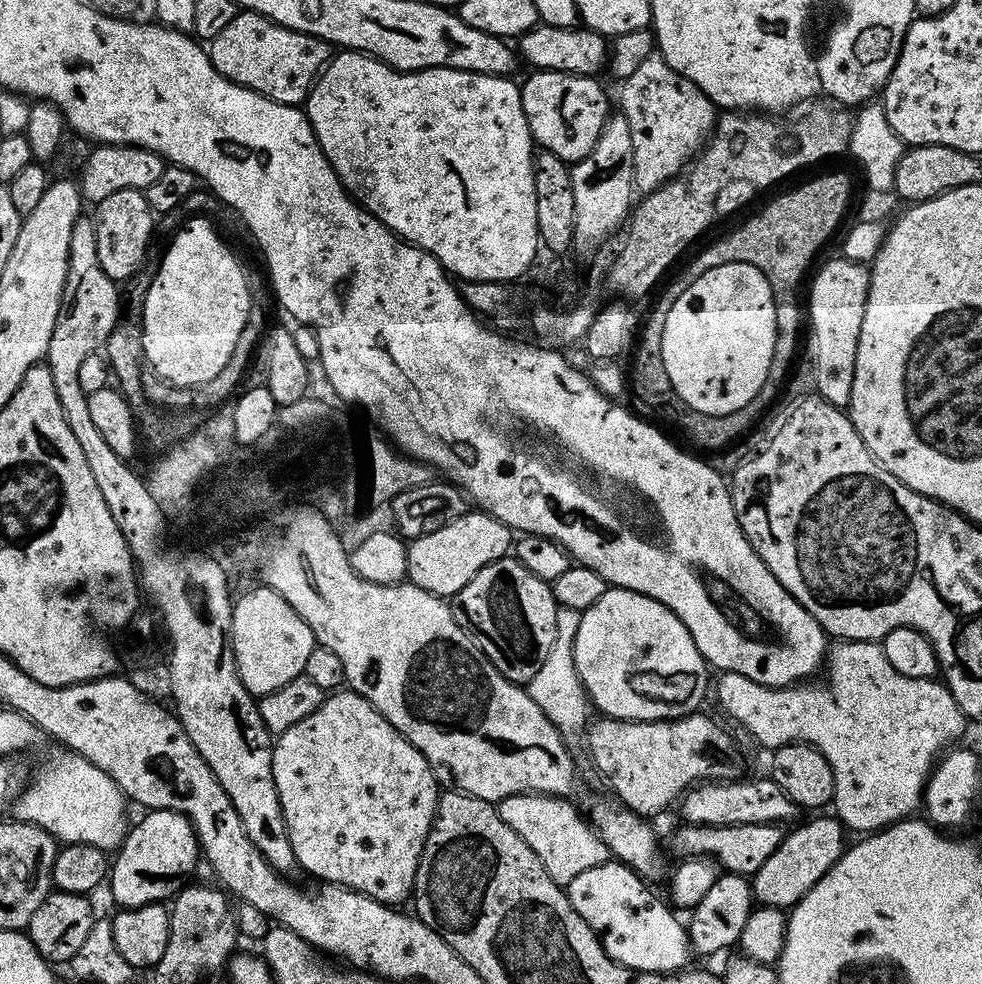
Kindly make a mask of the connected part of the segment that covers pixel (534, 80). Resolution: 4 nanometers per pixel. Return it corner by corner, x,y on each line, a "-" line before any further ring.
536,70
532,74
528,81
520,84
520,97
533,141
543,151
553,152
566,162
586,158
594,150
610,115
608,96
600,80
596,76
566,72

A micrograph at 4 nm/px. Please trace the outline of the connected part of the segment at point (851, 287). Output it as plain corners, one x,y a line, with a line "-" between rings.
837,258
820,268
820,273
812,280
812,293
806,296
806,324
812,327
812,333
807,333
808,356
812,359
812,380
823,399
837,406
844,406
851,401
852,383
854,382
854,366
858,354
858,338
862,330
862,318
868,301
868,281
870,272
863,263

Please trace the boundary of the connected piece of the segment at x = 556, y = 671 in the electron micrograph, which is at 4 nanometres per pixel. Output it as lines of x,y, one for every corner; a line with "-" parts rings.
567,610
560,612
558,634
548,655
548,660
542,662
542,670
538,670
538,674
534,674
534,678
529,680
526,685
528,692
534,698
534,702
538,702
538,706
548,715
550,722
564,734
574,731
576,716
578,719
584,720
588,716
588,708
590,709
588,694
584,690
584,685
580,683
580,676
576,672
572,657
572,643
576,637
579,621
579,612

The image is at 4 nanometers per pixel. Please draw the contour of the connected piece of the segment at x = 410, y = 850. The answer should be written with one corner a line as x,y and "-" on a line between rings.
336,690
331,693
325,699
324,703
320,705
318,710
314,710
314,714
310,714
306,718
302,718
302,722
298,722
294,726
290,726
290,730
279,733
275,737
272,746
272,773
274,774
274,782
276,783
276,789
278,790
278,798
280,799
280,805
284,811
284,821
288,827
288,833
290,834
290,846
294,846
294,854
296,855
296,863
302,869
305,868
312,876
317,876
317,881
327,882
330,884
339,884
341,888
350,888
353,892
360,892
363,896
372,896
376,900
381,900
384,904
389,906
400,906
404,899
413,895
416,886
416,871
420,865
420,855
424,849
424,843
428,837
428,831
432,829
432,820
436,816
436,806
438,803
438,791
436,792
436,776
434,773
433,765
428,763
428,759
415,746
398,731
398,729
387,720
386,717
378,711
378,709
371,704
366,698
362,698
356,692
351,690

